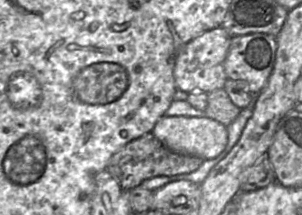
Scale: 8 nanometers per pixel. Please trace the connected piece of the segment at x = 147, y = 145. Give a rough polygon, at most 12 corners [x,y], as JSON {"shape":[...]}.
{"shape":[[152,132],[116,152],[107,170],[130,190],[191,173],[203,159],[166,148]]}

